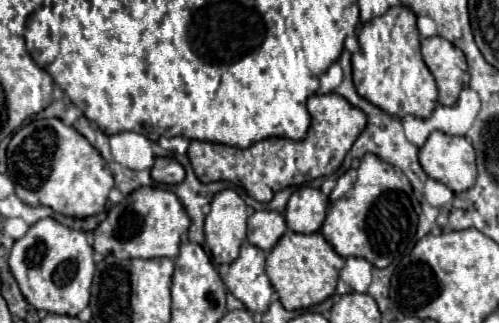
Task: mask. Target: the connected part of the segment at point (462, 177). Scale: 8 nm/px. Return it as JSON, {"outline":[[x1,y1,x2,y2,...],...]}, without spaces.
{"outline":[[432,132,424,148,420,148,420,166,452,192,464,192,476,182,474,148,462,136]]}

